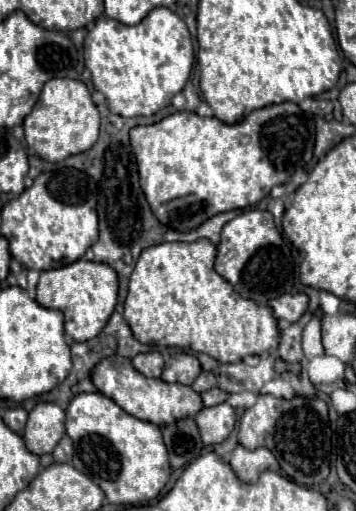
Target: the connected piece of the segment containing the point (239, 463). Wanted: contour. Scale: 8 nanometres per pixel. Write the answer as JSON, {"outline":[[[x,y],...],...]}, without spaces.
{"outline":[[[237,445],[231,453],[231,467],[237,473],[237,477],[245,483],[257,481],[259,473],[263,471],[279,471],[279,463],[275,455],[267,447],[259,449],[245,449],[243,445]]]}

